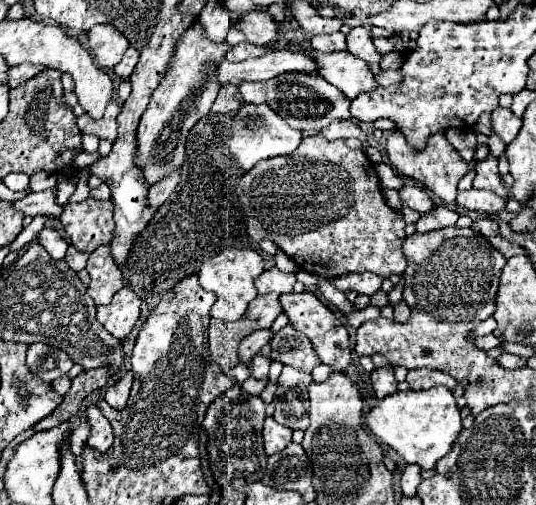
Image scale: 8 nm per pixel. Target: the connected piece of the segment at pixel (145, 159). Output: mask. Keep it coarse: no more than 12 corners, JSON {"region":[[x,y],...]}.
{"region":[[199,20],[177,40],[137,130],[149,184],[183,164],[231,44]]}

